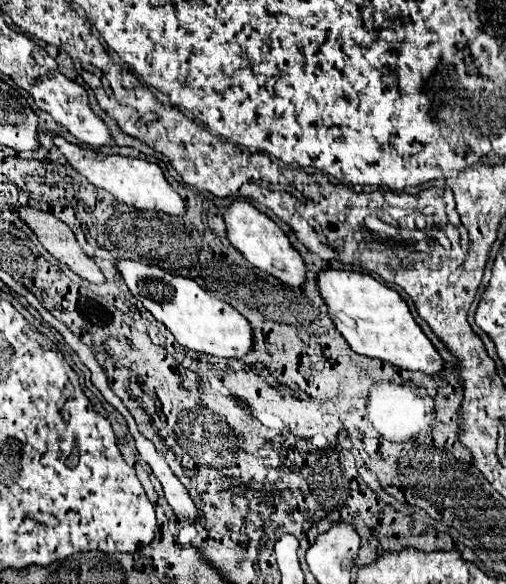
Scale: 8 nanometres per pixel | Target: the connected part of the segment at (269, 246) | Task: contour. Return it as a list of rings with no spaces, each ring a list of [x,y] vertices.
[[[233,202],[223,214],[227,226],[227,240],[235,250],[243,254],[243,258],[255,268],[275,276],[277,280],[289,286],[301,286],[305,282],[305,262],[299,252],[291,246],[285,232],[263,212],[259,212],[249,202]]]

